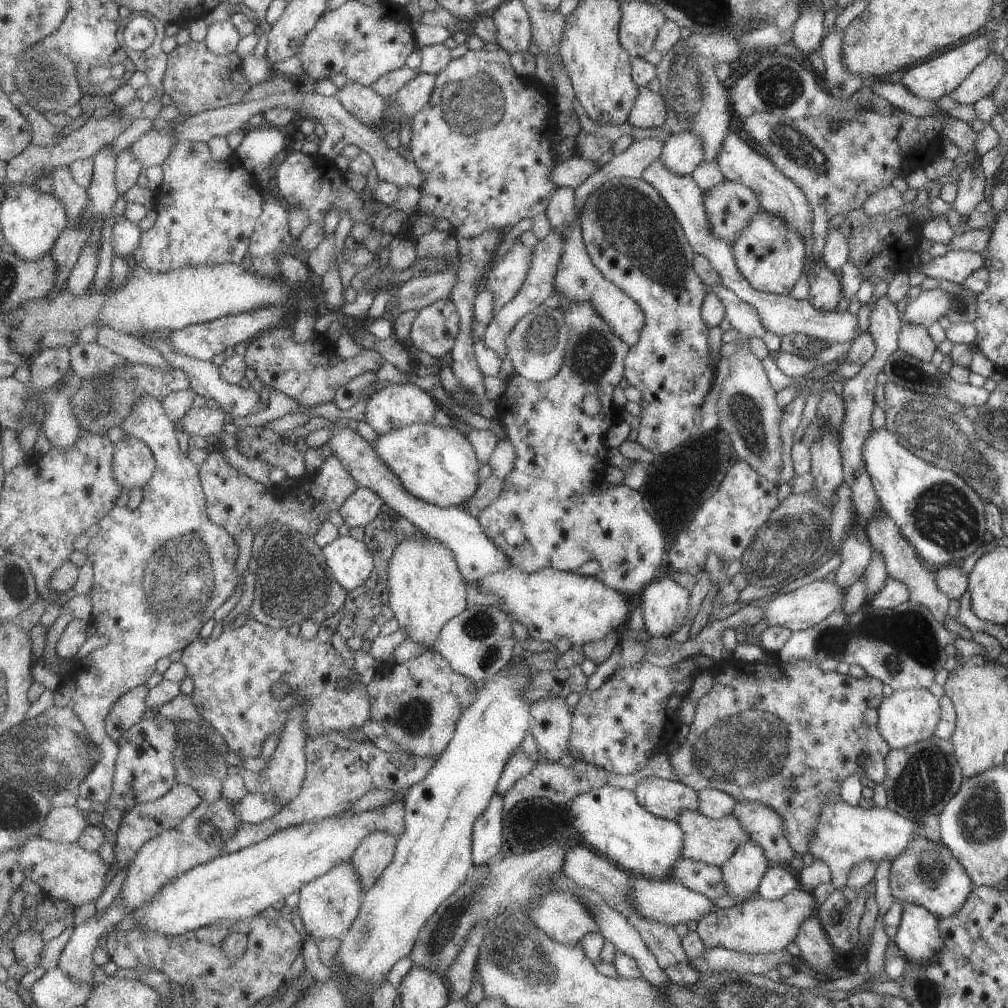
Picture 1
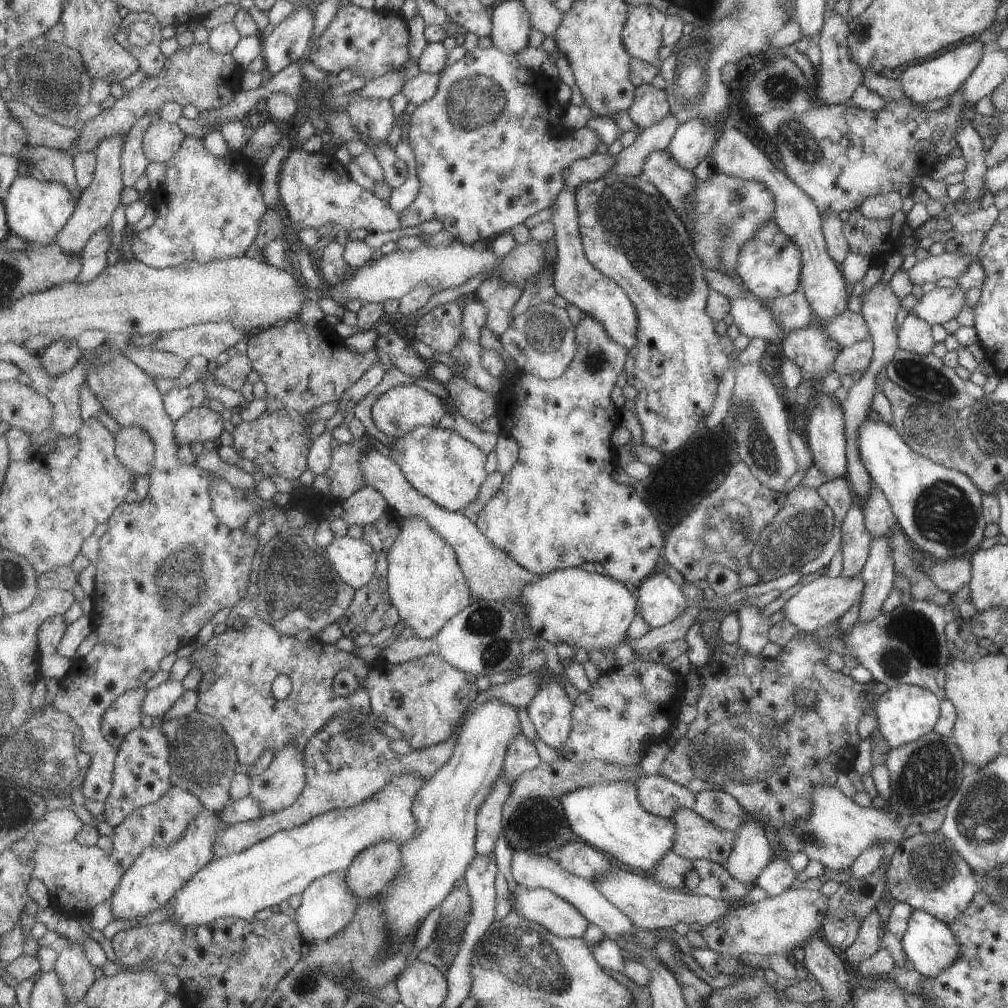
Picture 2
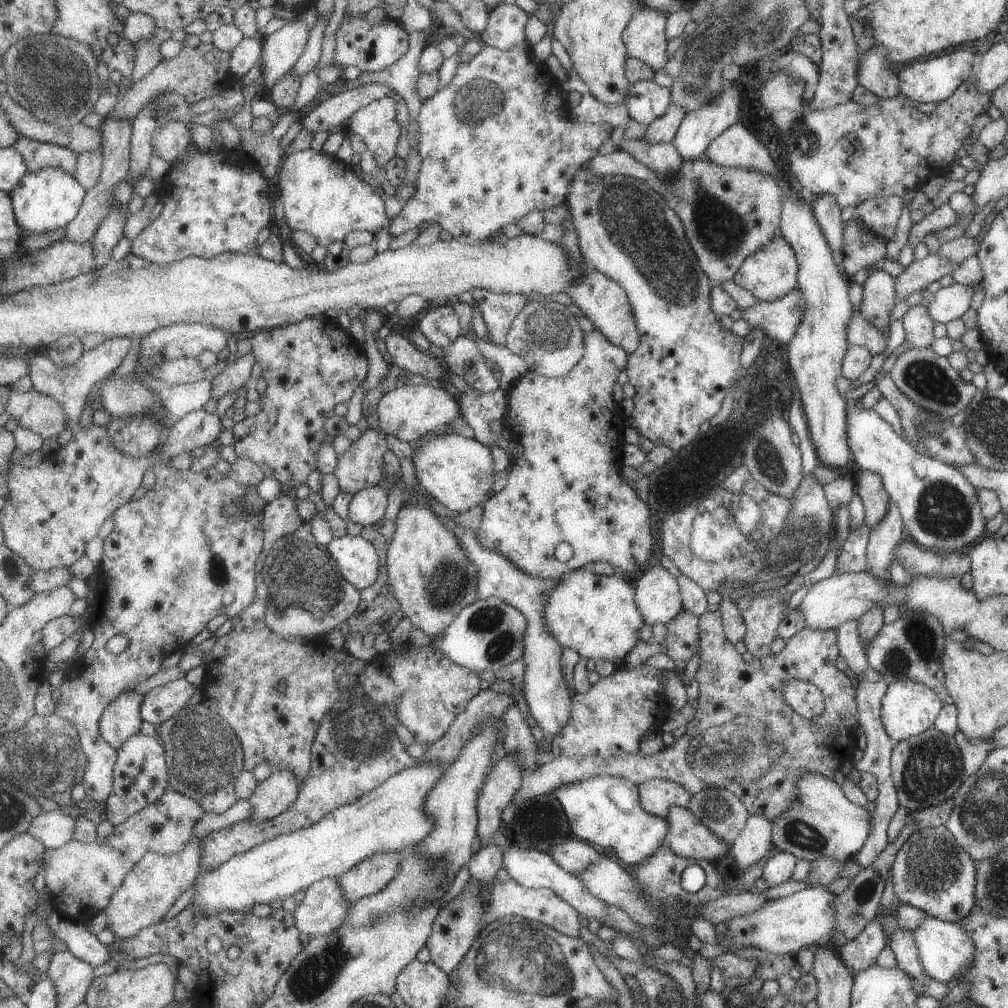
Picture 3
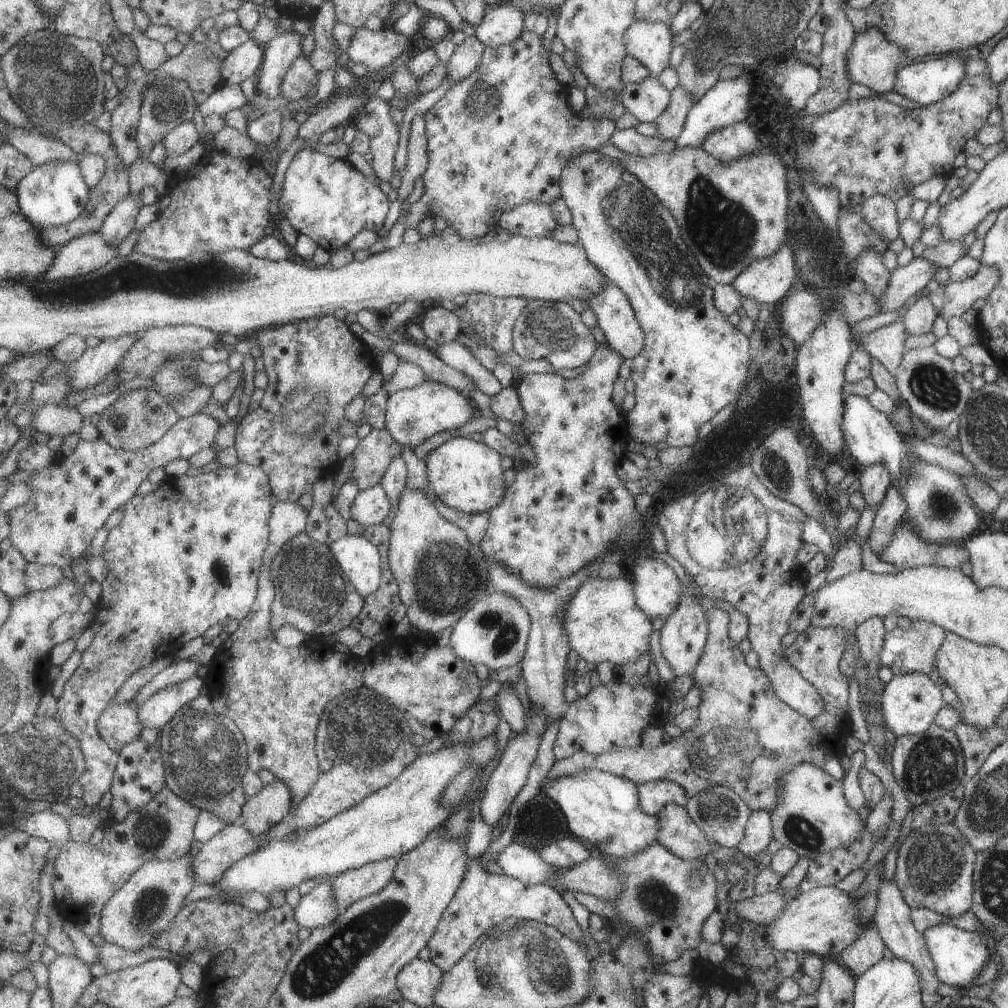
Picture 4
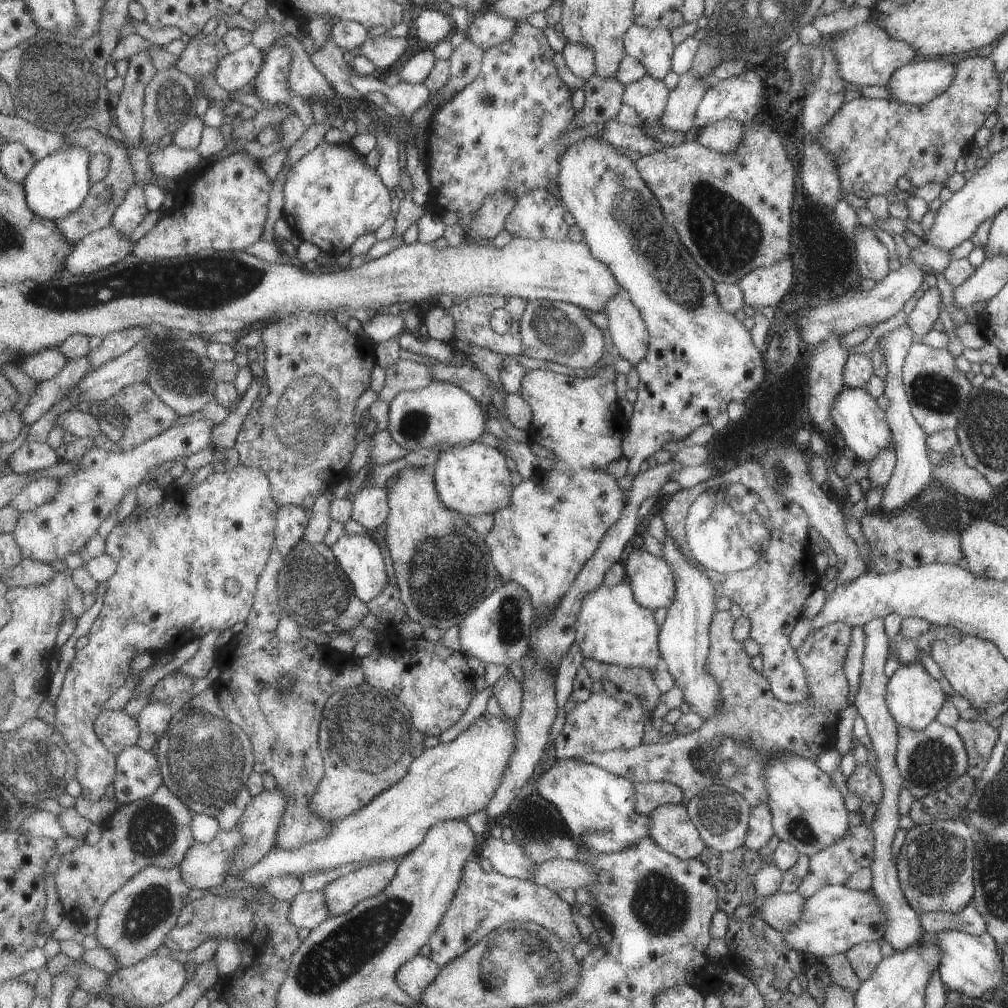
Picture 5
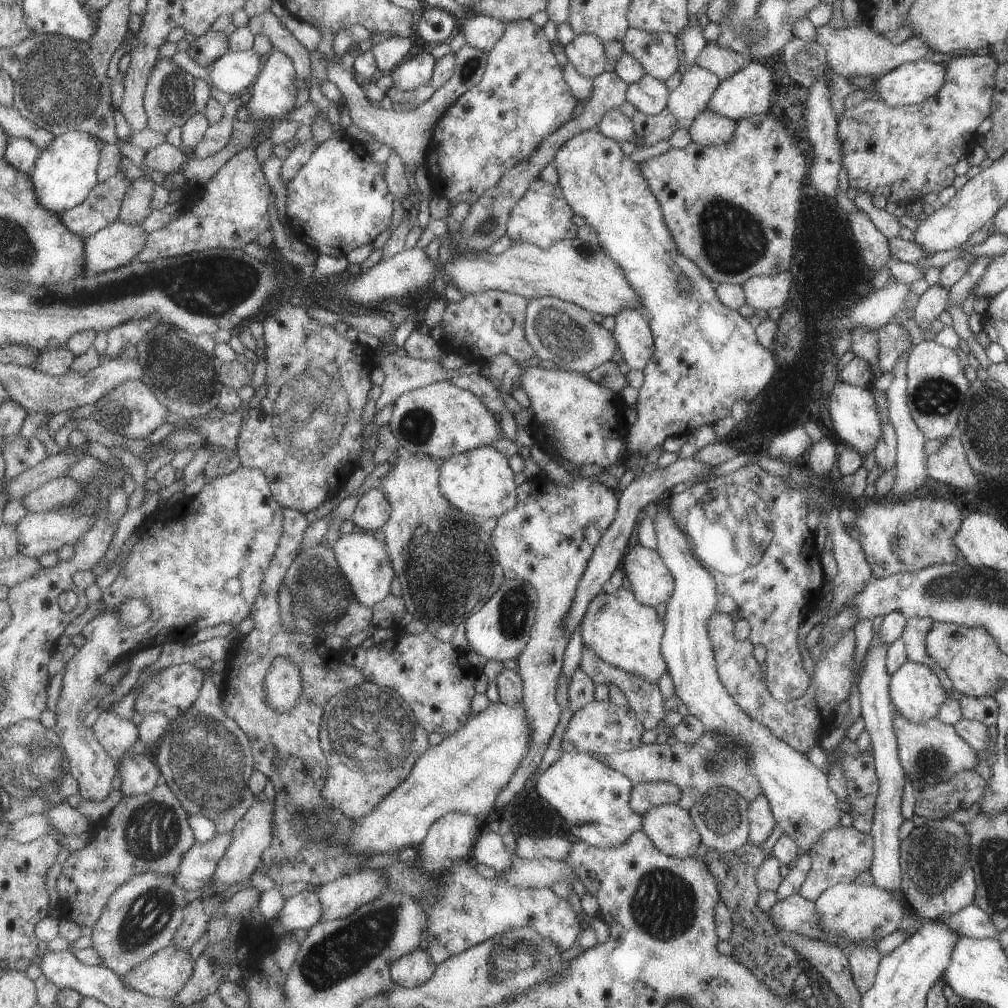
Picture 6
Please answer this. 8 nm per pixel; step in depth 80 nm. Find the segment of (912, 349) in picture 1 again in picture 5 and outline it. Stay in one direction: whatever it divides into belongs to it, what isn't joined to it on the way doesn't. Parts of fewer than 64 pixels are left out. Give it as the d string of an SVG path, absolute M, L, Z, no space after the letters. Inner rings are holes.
M936 287L918 293L907 308L906 325L915 339L923 337L938 318L941 296Z

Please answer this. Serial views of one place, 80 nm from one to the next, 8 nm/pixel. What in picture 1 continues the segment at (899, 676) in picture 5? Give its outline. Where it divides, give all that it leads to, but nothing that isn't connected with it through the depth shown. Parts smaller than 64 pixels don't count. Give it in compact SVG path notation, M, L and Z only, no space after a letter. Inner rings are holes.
M909 688L894 690L890 696L877 706L877 731L883 736L891 749L901 749L933 735L939 739L950 739L953 733L956 716L953 704L947 696L937 698L927 689Z

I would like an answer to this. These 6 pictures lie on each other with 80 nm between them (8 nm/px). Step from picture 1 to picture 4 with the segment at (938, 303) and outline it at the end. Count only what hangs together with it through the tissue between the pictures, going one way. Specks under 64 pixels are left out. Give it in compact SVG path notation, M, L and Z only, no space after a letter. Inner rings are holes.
M979 266L975 276L963 281L949 282L938 291L942 306L937 308L937 316L945 322L951 317L961 317L975 300L984 300L991 292L999 274L993 266Z

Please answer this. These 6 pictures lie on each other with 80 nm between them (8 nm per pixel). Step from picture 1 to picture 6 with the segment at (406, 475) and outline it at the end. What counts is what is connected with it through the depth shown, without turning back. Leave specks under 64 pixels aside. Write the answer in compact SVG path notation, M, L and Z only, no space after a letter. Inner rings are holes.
M481 446L441 461L441 494L449 504L477 518L496 517L497 520L517 507L517 482L509 458L493 446Z

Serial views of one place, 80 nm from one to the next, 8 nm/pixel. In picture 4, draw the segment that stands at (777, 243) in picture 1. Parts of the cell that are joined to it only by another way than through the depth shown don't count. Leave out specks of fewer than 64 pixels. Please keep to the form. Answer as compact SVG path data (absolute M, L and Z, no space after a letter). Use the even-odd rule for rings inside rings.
M781 244L771 256L753 260L745 266L731 286L740 296L747 296L761 305L766 303L774 306L797 281L794 266L792 249L787 244Z

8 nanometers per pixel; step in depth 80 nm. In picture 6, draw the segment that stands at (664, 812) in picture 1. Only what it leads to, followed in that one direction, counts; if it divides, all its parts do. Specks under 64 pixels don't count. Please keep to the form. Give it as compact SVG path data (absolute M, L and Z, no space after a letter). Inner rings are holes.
M648 781L632 786L629 807L643 816L649 809L665 804L676 805L680 801L680 788L666 781Z

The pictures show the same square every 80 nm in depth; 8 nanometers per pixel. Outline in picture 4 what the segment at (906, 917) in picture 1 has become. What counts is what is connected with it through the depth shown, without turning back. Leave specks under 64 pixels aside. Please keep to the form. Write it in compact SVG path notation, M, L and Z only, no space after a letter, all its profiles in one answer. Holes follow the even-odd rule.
M935 924L929 926L921 933L925 950L931 958L933 970L938 982L957 987L969 986L971 980L981 972L982 966L988 962L989 952L985 946L985 940L981 940L981 935L973 932L966 932L950 926L949 924Z

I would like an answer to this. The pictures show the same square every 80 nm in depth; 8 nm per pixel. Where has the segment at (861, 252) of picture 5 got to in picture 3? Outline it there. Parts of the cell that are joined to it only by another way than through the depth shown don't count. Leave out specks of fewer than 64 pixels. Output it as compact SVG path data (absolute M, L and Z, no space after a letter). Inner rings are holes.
M867 269L868 274L865 282L862 284L862 300L860 303L861 317L866 320L867 324L875 328L875 330L883 330L883 334L889 334L889 316L896 304L896 280L891 278L887 272L883 270Z

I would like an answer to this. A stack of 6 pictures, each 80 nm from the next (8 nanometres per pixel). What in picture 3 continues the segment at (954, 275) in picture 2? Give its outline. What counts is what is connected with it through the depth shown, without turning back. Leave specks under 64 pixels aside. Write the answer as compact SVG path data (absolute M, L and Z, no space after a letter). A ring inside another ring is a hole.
M927 254L921 260L914 260L894 277L896 280L896 302L906 300L910 294L924 290L928 284L949 275L957 268L957 263L949 262L937 254Z

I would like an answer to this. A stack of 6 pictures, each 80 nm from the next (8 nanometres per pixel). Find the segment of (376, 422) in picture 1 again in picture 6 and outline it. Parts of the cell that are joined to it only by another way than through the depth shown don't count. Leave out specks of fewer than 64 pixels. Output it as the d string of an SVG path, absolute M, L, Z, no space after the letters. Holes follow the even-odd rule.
M439 381L399 396L388 423L402 451L430 455L440 461L491 445L504 437L498 415L479 396L451 381Z

